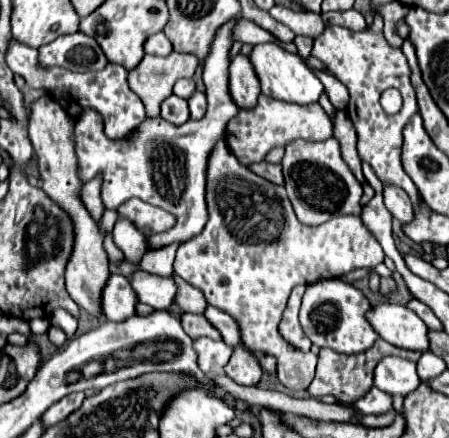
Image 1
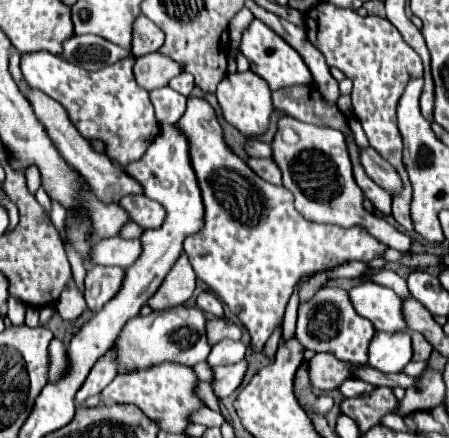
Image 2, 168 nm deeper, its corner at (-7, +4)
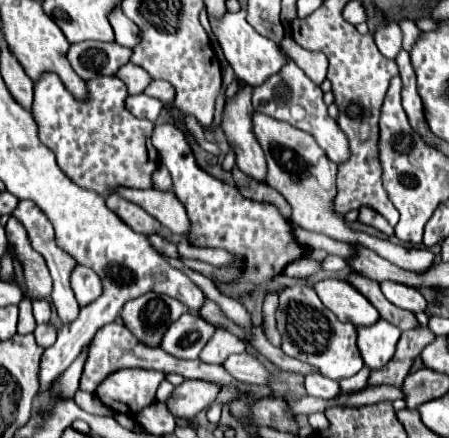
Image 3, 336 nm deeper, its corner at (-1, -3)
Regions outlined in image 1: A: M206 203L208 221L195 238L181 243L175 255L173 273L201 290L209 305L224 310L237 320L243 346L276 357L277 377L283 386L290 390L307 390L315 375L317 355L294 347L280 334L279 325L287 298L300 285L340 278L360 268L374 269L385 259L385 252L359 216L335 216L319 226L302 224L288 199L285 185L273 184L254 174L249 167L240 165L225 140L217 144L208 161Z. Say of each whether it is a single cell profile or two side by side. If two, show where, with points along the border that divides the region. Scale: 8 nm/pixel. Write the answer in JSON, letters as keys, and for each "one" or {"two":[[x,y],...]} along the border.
{"A":"one"}

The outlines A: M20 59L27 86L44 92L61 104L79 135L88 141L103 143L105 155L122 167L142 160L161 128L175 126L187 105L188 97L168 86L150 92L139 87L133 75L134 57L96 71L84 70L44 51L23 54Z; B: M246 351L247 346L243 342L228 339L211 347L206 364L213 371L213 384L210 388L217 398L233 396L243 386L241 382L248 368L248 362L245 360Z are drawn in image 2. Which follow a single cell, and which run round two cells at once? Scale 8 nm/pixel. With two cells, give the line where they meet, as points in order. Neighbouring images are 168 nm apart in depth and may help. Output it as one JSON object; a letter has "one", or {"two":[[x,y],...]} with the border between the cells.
{"A":{"two":[[149,92],[148,98],[153,108],[154,118],[162,126]]},"B":{"two":[[244,359],[235,363],[211,367]]}}

